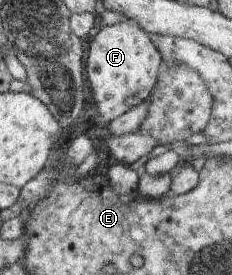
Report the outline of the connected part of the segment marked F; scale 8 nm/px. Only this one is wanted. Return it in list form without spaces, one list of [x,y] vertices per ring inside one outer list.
[[[123,21],[102,27],[95,37],[89,39],[87,46],[89,54],[86,58],[85,72],[99,114],[97,116],[99,122],[92,123],[92,126],[94,132],[101,133],[104,127],[119,115],[147,102],[157,82],[161,54],[140,26],[133,26]]]

